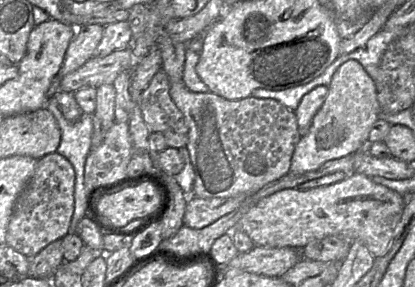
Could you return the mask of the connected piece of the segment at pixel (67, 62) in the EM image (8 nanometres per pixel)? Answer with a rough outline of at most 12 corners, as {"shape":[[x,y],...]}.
{"shape":[[104,26],[76,28],[57,74],[63,78],[93,58]]}

